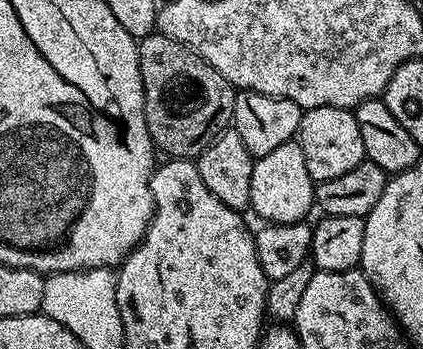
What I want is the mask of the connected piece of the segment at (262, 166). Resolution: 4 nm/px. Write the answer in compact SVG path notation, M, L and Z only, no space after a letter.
M296 141L285 143L254 160L249 210L255 211L266 223L303 222L314 207L315 186L308 173L308 161L304 161L304 149Z

